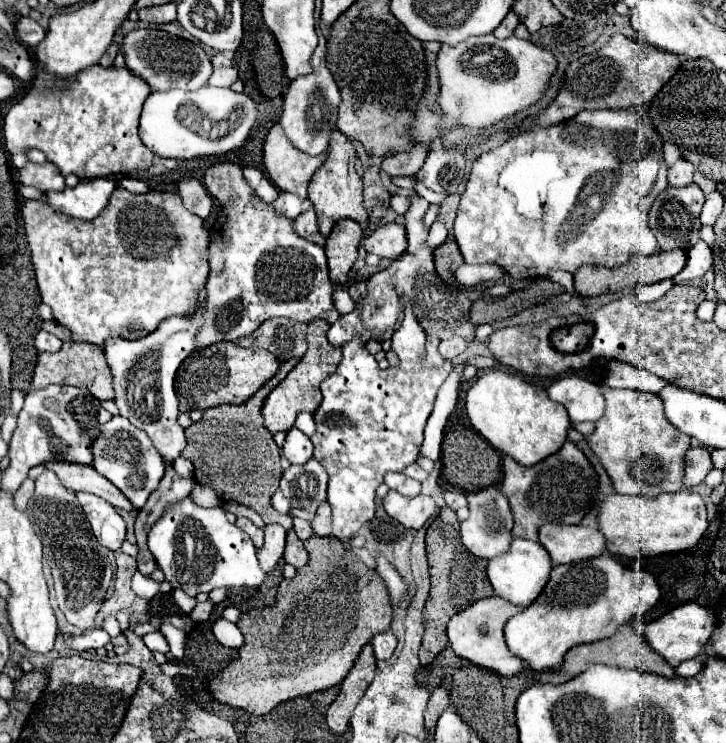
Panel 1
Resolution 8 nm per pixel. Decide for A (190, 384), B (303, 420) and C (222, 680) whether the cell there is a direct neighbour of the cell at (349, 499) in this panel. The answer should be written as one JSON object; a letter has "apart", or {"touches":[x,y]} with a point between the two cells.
{"A":"apart","B":{"touches":[314,424]},"C":{"touches":[337,538]}}

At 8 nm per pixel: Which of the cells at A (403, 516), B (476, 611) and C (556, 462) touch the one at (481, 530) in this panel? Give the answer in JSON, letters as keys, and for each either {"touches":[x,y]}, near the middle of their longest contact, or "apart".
{"A":"apart","B":"apart","C":{"touches":[510,508]}}

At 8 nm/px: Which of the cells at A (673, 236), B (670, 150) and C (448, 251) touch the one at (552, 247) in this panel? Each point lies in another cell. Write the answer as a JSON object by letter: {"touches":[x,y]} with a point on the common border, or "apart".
{"A":{"touches":[648,219]},"B":{"touches":[663,155]},"C":{"touches":[459,249]}}

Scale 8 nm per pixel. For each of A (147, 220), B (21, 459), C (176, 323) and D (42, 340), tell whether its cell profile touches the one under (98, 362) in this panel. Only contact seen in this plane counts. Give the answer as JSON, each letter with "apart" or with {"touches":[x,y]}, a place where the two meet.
{"A":{"touches":[87,342]},"B":{"touches":[71,385]},"C":{"touches":[111,372]},"D":{"touches":[52,352]}}

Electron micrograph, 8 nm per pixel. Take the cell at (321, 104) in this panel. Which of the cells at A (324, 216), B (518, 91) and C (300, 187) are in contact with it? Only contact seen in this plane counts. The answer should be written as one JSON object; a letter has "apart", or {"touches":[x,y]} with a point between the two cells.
{"A":{"touches":[328,141]},"B":"apart","C":{"touches":[295,146]}}

